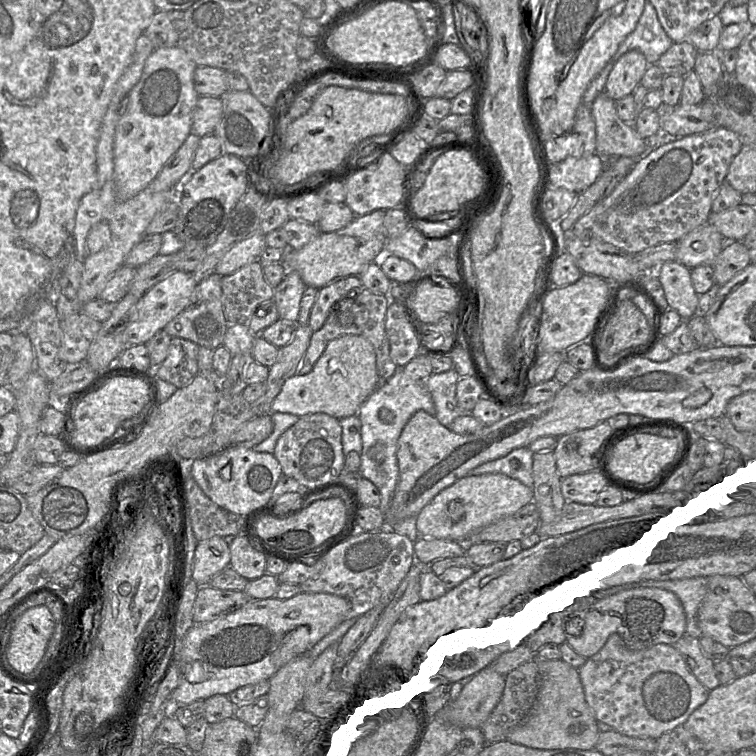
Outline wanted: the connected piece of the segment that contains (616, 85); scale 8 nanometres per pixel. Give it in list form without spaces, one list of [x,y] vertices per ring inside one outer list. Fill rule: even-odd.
[[[638,50],[623,54],[611,70],[604,92],[614,101],[632,94],[649,66],[645,56]]]

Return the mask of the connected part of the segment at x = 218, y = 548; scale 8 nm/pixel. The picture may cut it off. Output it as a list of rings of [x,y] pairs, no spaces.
[[[215,536],[197,544],[192,579],[199,587],[209,585],[210,580],[230,565],[230,546],[224,538]]]

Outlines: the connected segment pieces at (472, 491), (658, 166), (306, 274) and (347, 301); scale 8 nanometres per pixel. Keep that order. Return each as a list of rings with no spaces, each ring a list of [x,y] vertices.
[[[501,473],[466,476],[440,491],[416,516],[420,536],[465,541],[468,535],[534,501],[534,491],[517,479]]]
[[[718,127],[679,137],[647,152],[637,160],[608,197],[575,222],[571,234],[578,238],[599,238],[628,254],[636,254],[661,243],[676,243],[691,230],[707,223],[713,198],[725,181],[731,161],[742,146],[743,143],[735,132]]]
[[[375,210],[363,216],[355,216],[345,227],[330,233],[319,233],[299,250],[285,254],[287,270],[295,270],[306,286],[320,289],[343,277],[359,275],[372,262],[380,261],[385,253],[387,236],[384,226],[385,210]]]
[[[363,288],[359,292],[350,293],[347,297],[335,302],[330,308],[323,326],[312,333],[309,346],[298,367],[298,374],[307,374],[312,370],[331,340],[343,335],[359,335],[367,339],[373,346],[378,374],[377,387],[384,385],[399,368],[390,357],[389,340],[385,330],[385,316],[390,301],[391,299],[386,294],[371,292]]]

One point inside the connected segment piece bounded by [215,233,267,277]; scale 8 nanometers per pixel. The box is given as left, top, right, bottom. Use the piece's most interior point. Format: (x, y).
(247, 250)

